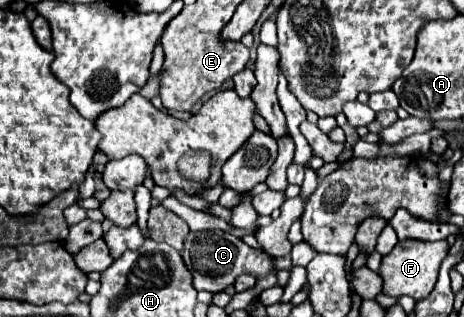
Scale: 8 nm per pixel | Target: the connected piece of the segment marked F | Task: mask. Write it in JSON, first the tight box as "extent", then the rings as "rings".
{"extent":[379,239,447,299],"rings":[[[407,239],[403,243],[397,243],[389,255],[383,257],[379,275],[383,279],[383,293],[391,297],[401,297],[409,295],[413,299],[425,299],[435,283],[437,283],[437,273],[443,257],[447,255],[447,241],[441,243],[423,243],[423,241],[413,241]]]}

